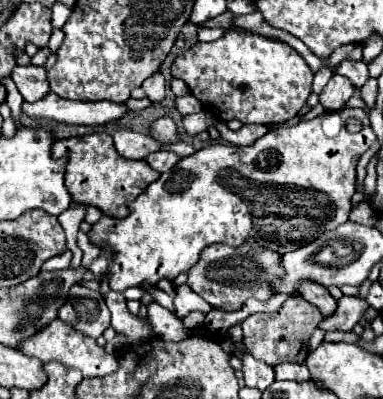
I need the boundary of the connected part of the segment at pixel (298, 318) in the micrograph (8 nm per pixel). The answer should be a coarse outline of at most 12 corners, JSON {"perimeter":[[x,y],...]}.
{"perimeter":[[303,297],[243,321],[249,353],[303,363],[323,315]]}

